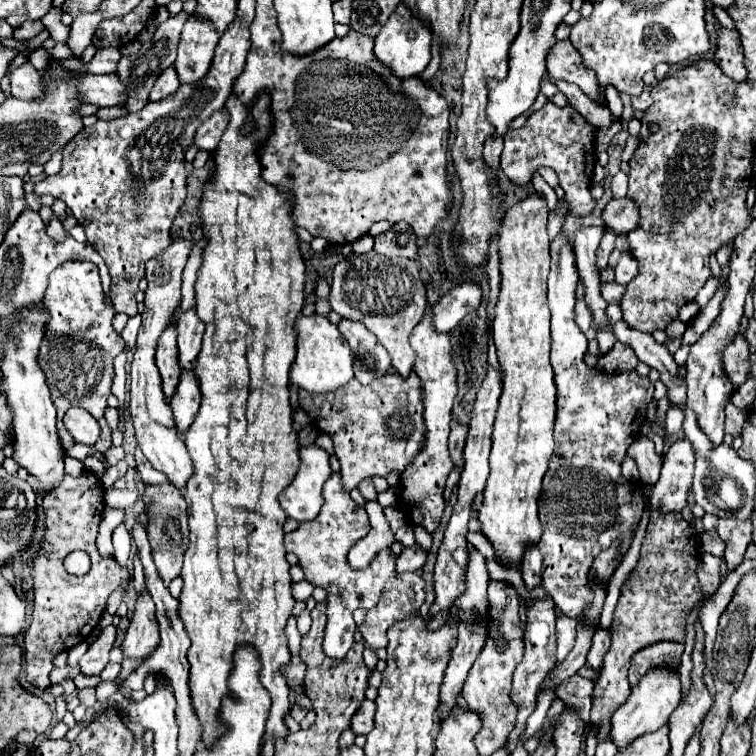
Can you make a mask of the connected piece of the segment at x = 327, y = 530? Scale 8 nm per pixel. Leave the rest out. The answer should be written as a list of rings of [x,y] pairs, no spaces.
[[[331,475],[329,481],[323,485],[323,507],[313,521],[301,523],[293,533],[285,535],[285,549],[299,557],[299,565],[303,567],[305,579],[313,587],[323,587],[327,593],[327,623],[325,627],[325,641],[323,651],[333,659],[343,659],[353,645],[355,609],[371,609],[377,605],[383,585],[395,573],[397,555],[391,549],[381,549],[371,565],[363,569],[351,569],[347,563],[347,553],[355,545],[355,541],[363,539],[371,525],[365,513],[365,507],[357,505],[349,493],[341,489],[341,477]]]

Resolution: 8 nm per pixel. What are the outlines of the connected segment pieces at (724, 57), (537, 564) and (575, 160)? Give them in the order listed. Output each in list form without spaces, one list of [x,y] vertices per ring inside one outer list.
[[[717,23],[717,51],[715,51],[715,63],[727,73],[727,77],[735,81],[745,81],[747,69],[743,65],[743,49],[741,39],[735,29],[725,29]]]
[[[529,547],[525,551],[523,563],[521,563],[521,575],[523,575],[525,589],[535,589],[541,585],[541,563],[543,563],[543,557],[541,557],[539,549]]]
[[[548,101],[543,109],[529,115],[529,119],[525,121],[523,127],[511,129],[511,131],[505,133],[505,137],[503,137],[505,139],[505,149],[503,149],[503,155],[501,155],[501,169],[503,169],[503,173],[507,175],[507,179],[511,183],[515,183],[517,187],[527,187],[539,167],[551,167],[557,173],[559,185],[565,191],[563,203],[567,203],[569,213],[573,213],[577,217],[589,215],[595,209],[595,203],[597,203],[589,193],[593,167],[595,167],[595,147],[593,147],[595,131],[597,129],[589,121],[585,121],[585,117],[581,117],[575,109],[571,109],[570,105],[559,108],[551,101]]]

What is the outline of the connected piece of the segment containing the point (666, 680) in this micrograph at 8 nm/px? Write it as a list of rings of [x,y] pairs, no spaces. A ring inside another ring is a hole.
[[[663,667],[663,669],[649,671],[637,683],[637,687],[631,689],[629,699],[613,713],[613,717],[611,717],[611,741],[617,745],[619,751],[625,751],[631,745],[631,741],[635,741],[637,737],[663,727],[679,703],[681,703],[681,683],[679,683],[677,667],[671,667],[671,669]]]

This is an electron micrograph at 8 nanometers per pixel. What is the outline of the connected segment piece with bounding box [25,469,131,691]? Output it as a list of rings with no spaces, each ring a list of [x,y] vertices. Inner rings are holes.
[[[83,469],[79,477],[65,475],[63,481],[43,497],[43,537],[31,557],[35,605],[31,625],[25,631],[25,677],[41,691],[51,687],[49,673],[53,671],[53,657],[81,643],[97,627],[109,595],[131,579],[127,567],[121,567],[113,557],[103,557],[95,545],[103,515],[103,493],[105,487],[101,479],[93,471]],[[75,549],[83,549],[91,557],[91,569],[83,577],[69,575],[63,567],[63,559]]]

